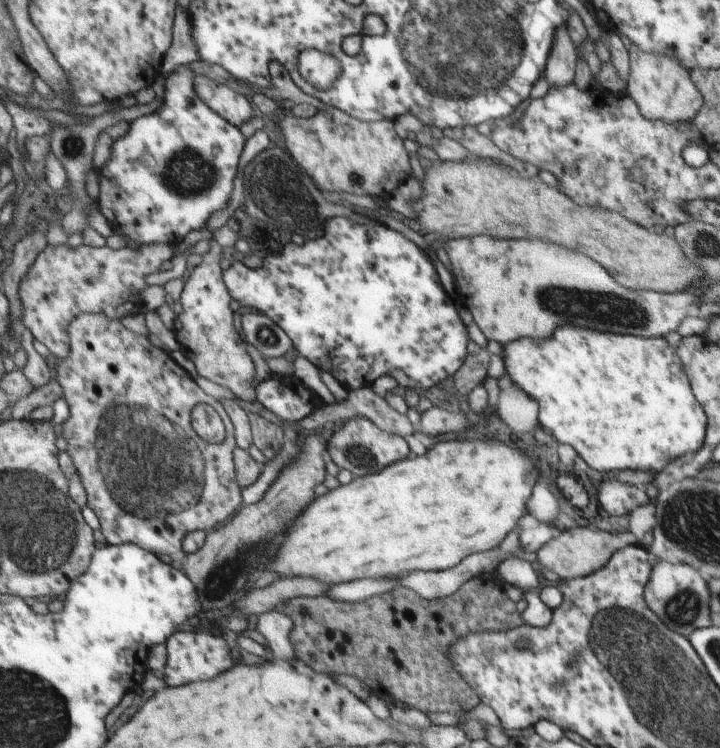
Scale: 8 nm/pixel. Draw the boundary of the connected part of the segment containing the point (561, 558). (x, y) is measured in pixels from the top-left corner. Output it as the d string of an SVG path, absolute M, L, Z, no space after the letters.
M575 527L563 530L547 541L544 546L537 550L538 562L536 568L541 571L543 568L558 574L560 580L585 577L596 572L599 568L606 566L610 557L621 548L628 545L640 544L639 538L632 531L614 533L590 527Z

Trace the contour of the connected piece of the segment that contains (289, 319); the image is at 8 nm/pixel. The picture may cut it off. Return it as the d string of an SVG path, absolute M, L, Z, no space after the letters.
M342 216L332 218L332 220L328 219L324 224L324 236L320 236L316 240L308 240L302 246L288 242L280 254L266 256L262 267L253 269L242 262L235 262L223 271L225 272L225 284L234 300L240 302L241 306L254 308L259 313L272 318L274 322L282 324L281 327L286 332L290 332L288 335L294 336L292 340L294 340L294 347L298 348L299 354L306 357L317 369L330 372L347 391L358 390L366 385L371 386L380 376L394 376L397 384L405 389L430 388L440 384L448 376L454 376L468 358L467 326L462 324L462 320L460 320L460 316L452 304L452 298L448 298L448 306L446 306L446 292L440 286L438 274L436 274L430 258L426 256L426 252L422 248L416 248L416 244L412 240L384 224L373 225L370 223L370 226L366 226L366 224L356 224L350 218L342 218Z

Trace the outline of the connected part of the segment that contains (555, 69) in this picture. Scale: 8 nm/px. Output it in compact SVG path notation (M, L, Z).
M567 27L558 28L549 56L549 66L546 67L546 80L550 87L563 87L574 80L577 60L575 47Z

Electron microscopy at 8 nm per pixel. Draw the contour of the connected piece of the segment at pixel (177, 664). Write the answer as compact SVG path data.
M176 632L170 642L170 662L166 668L166 680L170 686L184 686L194 680L210 680L220 672L234 666L231 649L221 634L206 632Z

